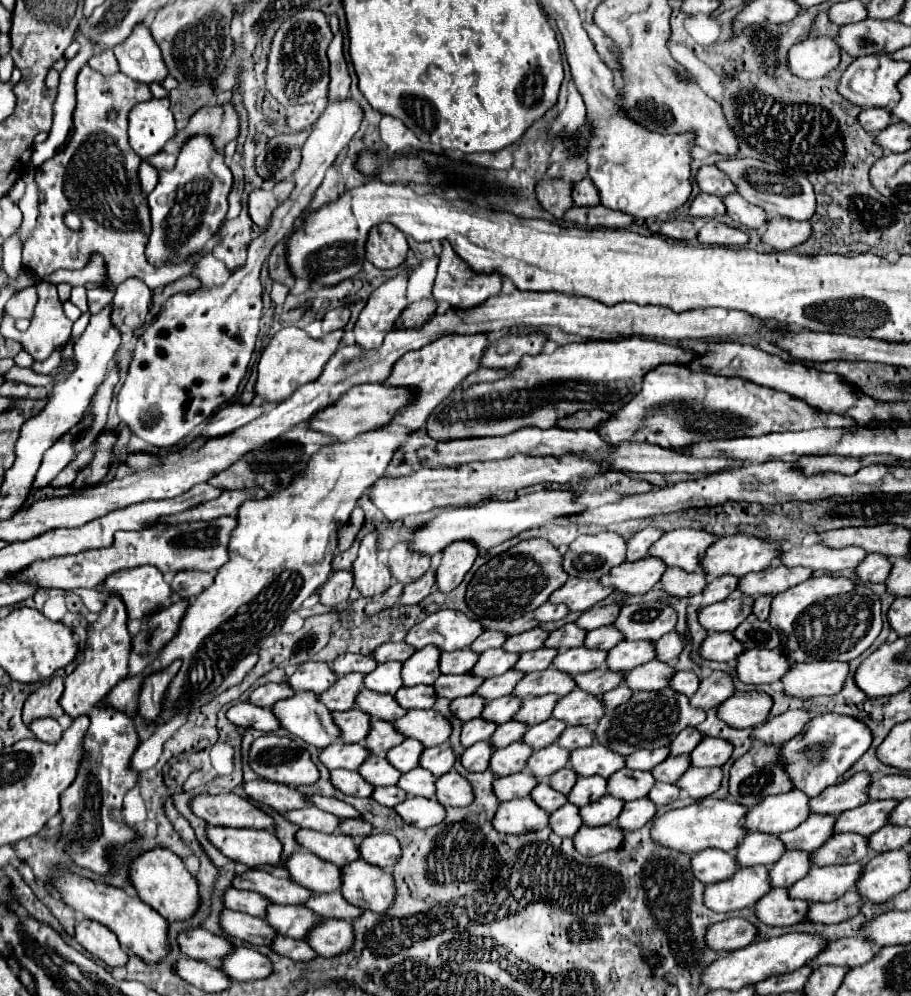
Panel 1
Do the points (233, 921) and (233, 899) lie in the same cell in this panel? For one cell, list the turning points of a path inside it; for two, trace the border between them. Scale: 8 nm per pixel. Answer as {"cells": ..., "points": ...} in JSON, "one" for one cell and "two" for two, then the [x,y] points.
{"cells":"two","points":[[226,909],[242,912],[245,914],[250,914],[254,917],[264,918]]}

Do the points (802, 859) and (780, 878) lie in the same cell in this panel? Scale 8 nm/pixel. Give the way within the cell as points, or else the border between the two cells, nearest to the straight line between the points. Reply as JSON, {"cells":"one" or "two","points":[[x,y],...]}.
{"cells":"one","points":[[781,868]]}

